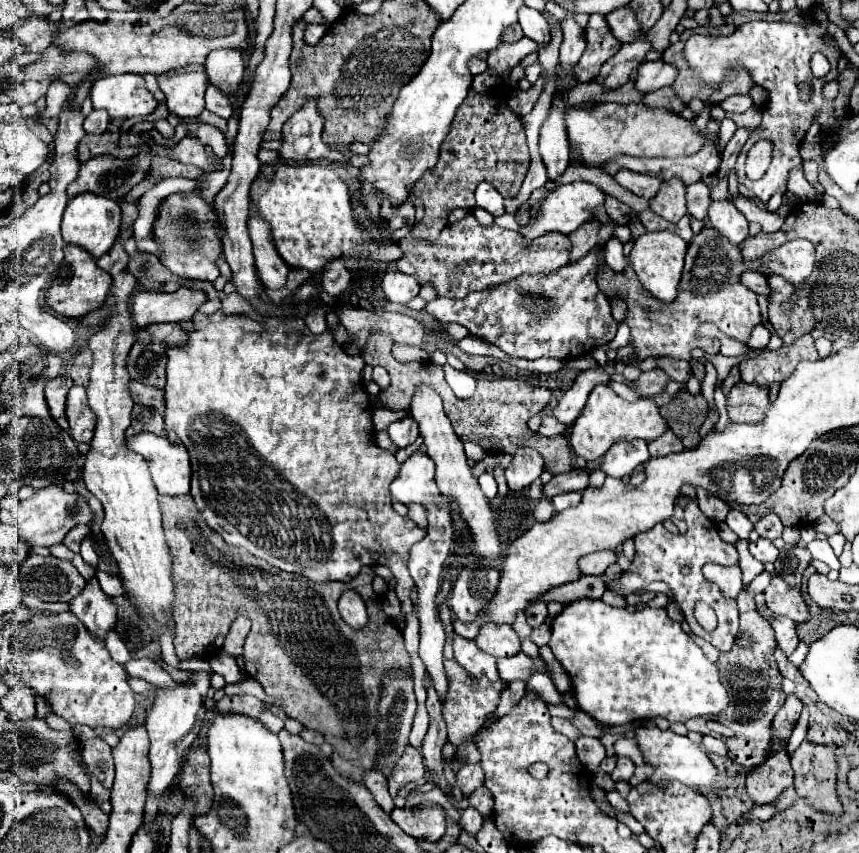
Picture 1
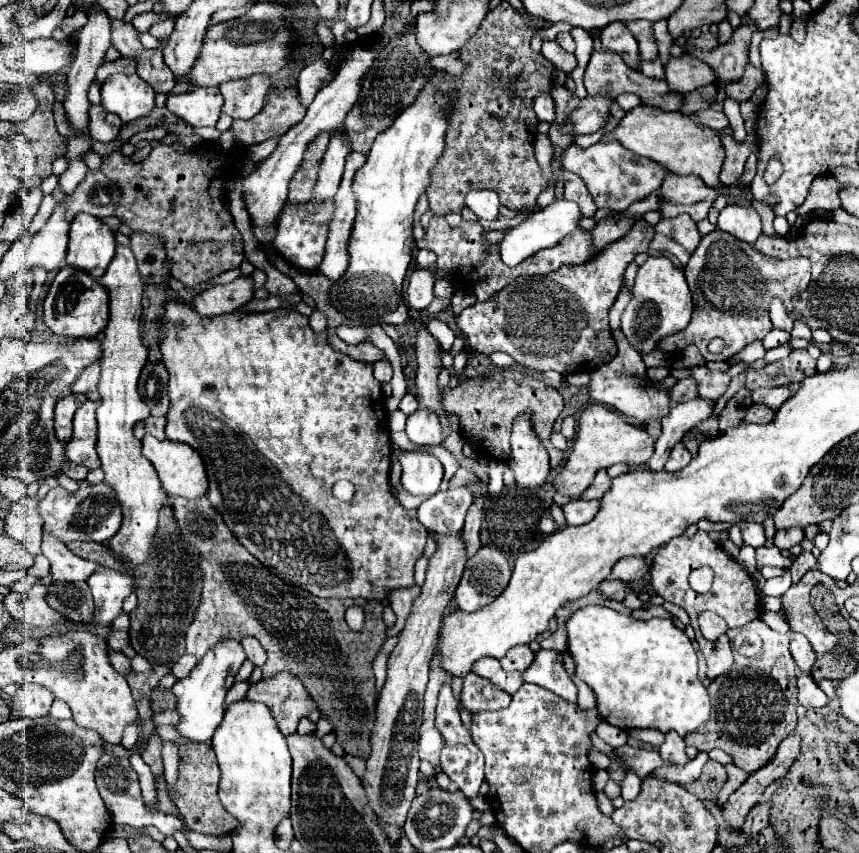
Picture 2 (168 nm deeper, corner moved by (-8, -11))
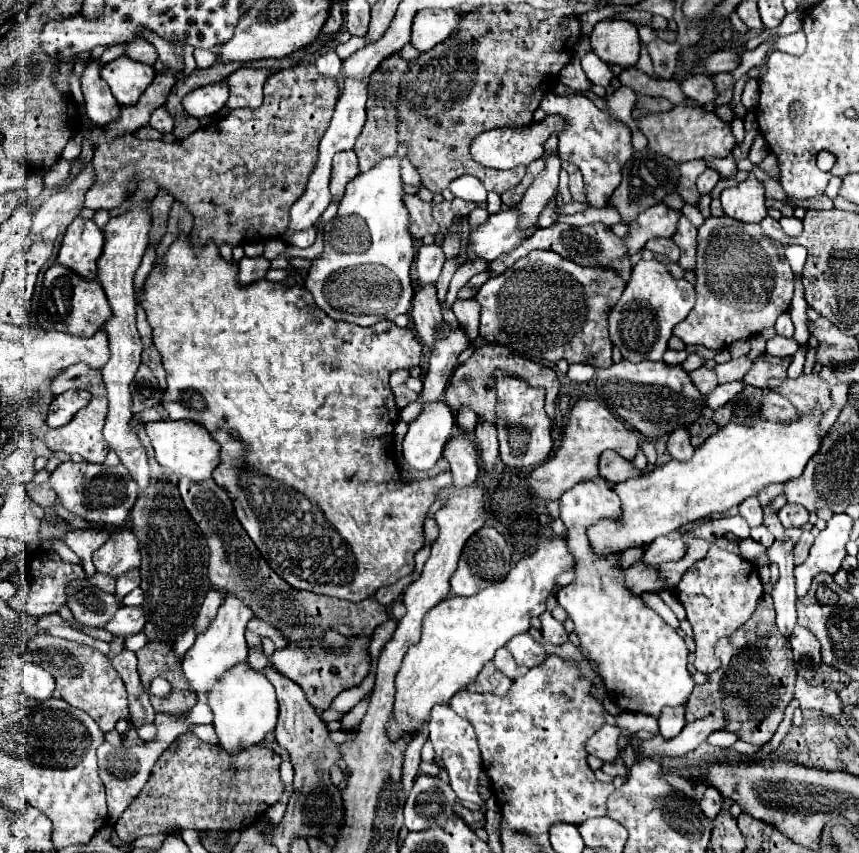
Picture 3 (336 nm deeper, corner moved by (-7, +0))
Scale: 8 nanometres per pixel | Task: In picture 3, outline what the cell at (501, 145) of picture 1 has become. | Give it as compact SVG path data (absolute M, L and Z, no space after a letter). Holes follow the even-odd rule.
M506 4L506 6L480 6L472 12L466 12L462 14L458 26L452 30L452 34L440 42L438 46L434 46L432 50L420 54L418 58L414 58L410 62L410 68L408 72L402 76L402 82L400 82L400 96L398 96L398 142L404 144L408 148L408 158L410 162L414 164L414 168L418 170L420 178L422 178L422 184L430 190L430 192L442 192L444 188L448 188L448 184L462 176L462 174L472 174L484 182L486 190L496 190L496 194L504 194L506 190L514 188L526 170L506 170L506 172L500 172L500 170L486 170L482 168L478 162L472 160L470 156L470 144L474 140L474 136L478 136L478 132L484 132L484 130L492 130L492 128L518 128L518 126L526 126L532 122L532 114L534 110L540 106L540 100L544 96L546 90L554 88L554 80L558 80L558 74L560 70L572 60L572 50L576 46L576 42L580 40L582 32L580 32L580 18L574 14L572 8L556 8L554 12L536 12L534 8L528 8L528 4Z

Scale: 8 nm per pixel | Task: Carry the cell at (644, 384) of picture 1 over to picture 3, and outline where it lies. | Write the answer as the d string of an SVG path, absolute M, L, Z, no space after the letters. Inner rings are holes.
M698 368L694 372L690 372L690 378L694 380L694 384L698 386L698 390L702 394L710 394L716 386L718 386L718 376L714 370L708 370L708 368Z

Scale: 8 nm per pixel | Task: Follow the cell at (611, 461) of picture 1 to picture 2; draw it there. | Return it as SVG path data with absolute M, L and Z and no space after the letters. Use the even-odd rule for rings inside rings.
M701 397L687 401L687 403L677 403L669 409L669 413L663 417L663 433L655 443L655 453L651 461L647 463L647 469L651 471L663 471L663 465L669 457L669 451L675 443L681 441L681 437L693 429L699 421L707 419L713 411L713 401L705 401Z

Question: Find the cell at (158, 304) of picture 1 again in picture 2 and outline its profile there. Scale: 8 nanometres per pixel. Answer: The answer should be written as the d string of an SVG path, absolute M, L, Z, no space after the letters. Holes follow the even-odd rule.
M237 277L229 285L215 285L211 289L201 291L191 299L191 307L201 317L213 317L223 313L233 313L235 309L245 305L249 299L253 299L251 279Z

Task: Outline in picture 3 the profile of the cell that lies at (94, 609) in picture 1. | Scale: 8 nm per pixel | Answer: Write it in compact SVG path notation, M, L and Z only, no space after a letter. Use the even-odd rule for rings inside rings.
M132 520L112 526L110 538L94 552L92 560L98 572L110 574L114 578L136 568L140 564L140 550L138 538L132 532Z

